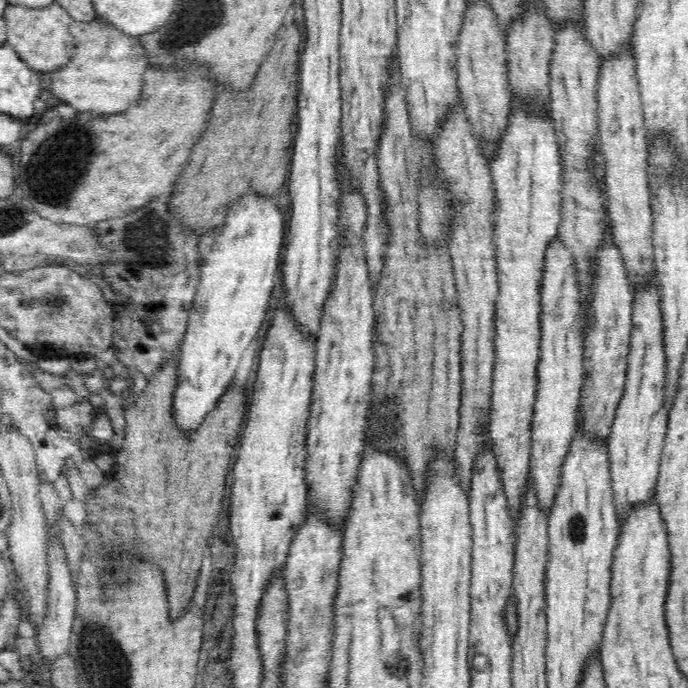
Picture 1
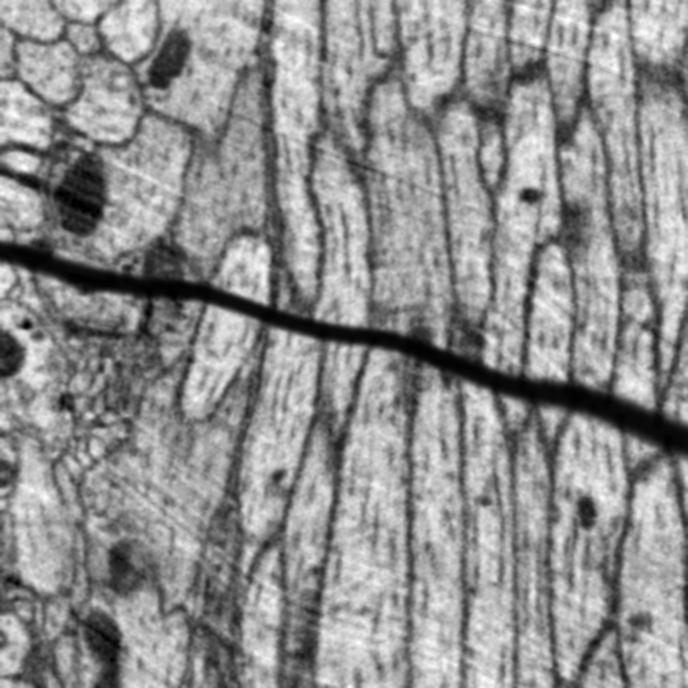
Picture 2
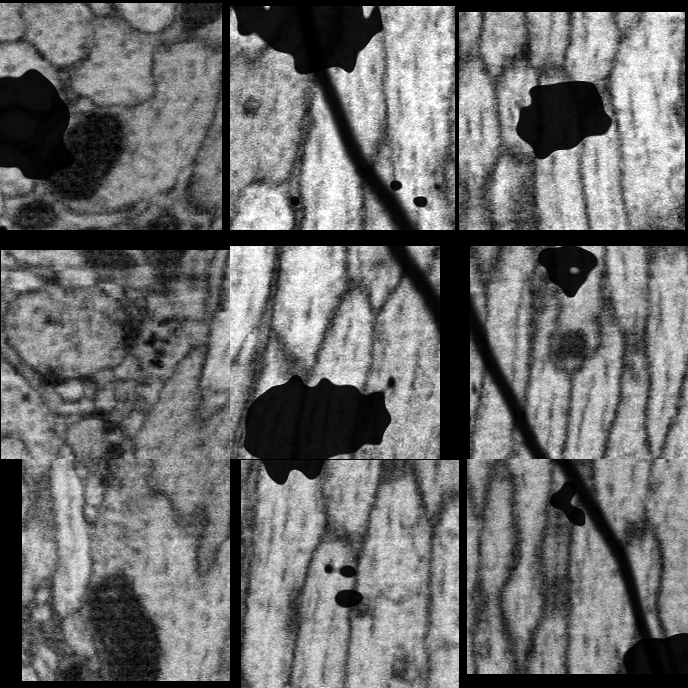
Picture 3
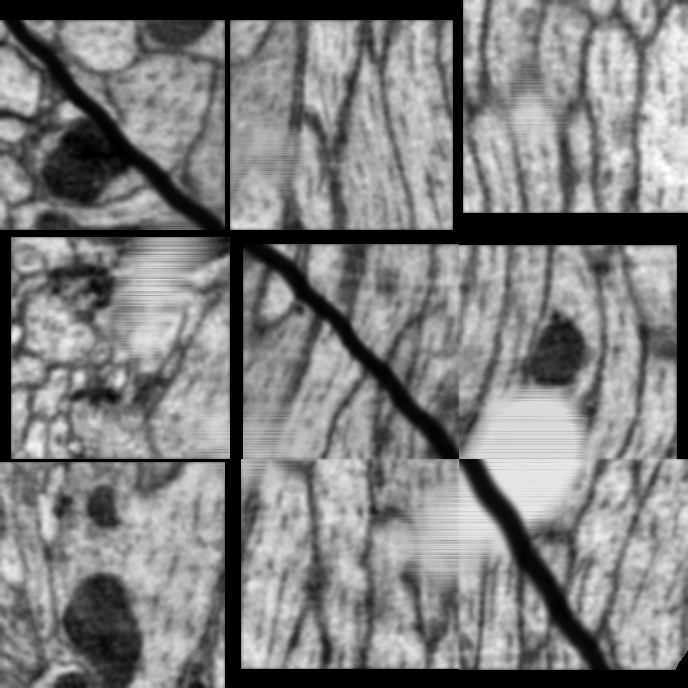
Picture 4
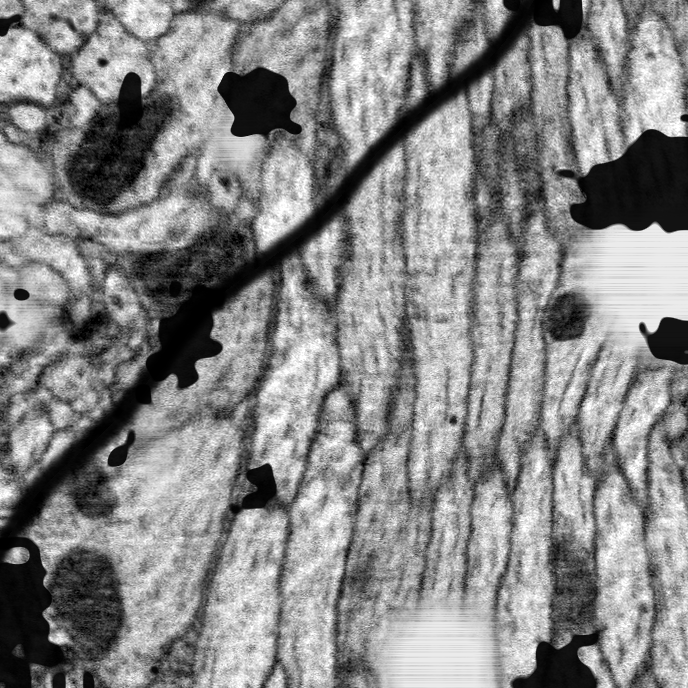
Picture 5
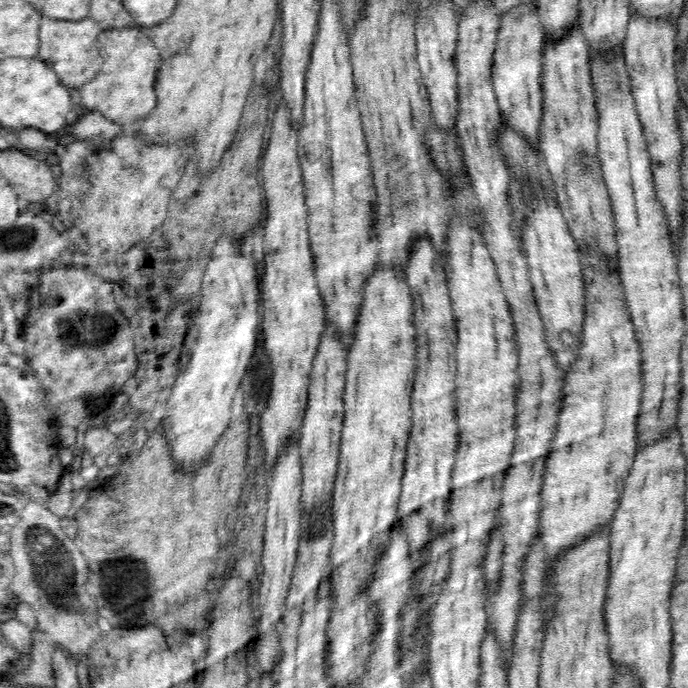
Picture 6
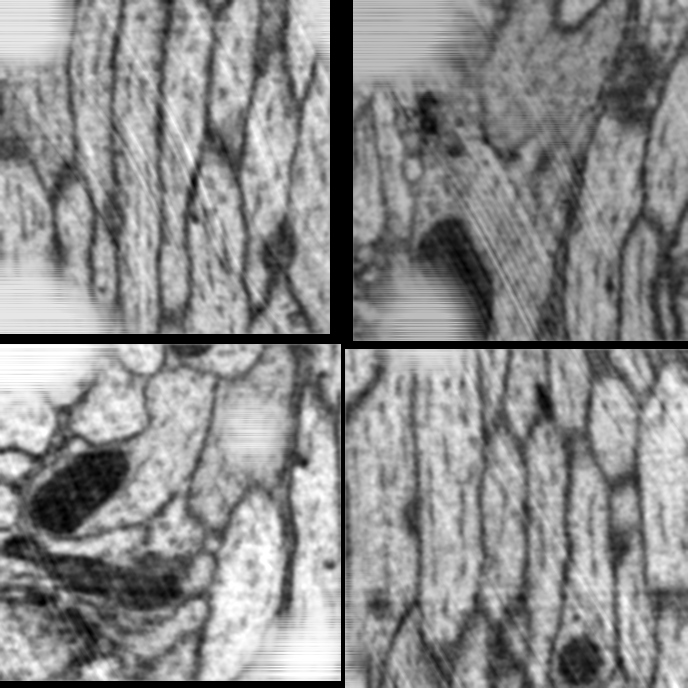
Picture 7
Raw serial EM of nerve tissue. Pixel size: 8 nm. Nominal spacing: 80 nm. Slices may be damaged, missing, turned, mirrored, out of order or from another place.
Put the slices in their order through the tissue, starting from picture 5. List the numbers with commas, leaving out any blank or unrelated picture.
5, 4, 7, 3, 1, 2, 6

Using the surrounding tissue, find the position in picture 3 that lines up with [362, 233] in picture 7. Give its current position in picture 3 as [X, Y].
[37, 563]

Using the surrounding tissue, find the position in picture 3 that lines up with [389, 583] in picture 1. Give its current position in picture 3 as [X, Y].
[398, 581]

